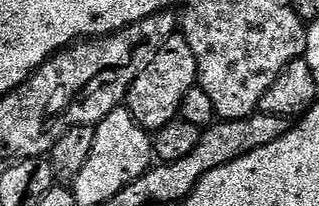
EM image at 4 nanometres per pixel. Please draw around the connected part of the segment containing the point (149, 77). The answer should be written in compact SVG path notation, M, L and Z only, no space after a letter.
M174 35L155 51L155 59L139 71L139 75L131 83L127 98L129 113L145 128L156 131L179 117L183 95L197 85L197 60L191 51L191 43L180 35Z

